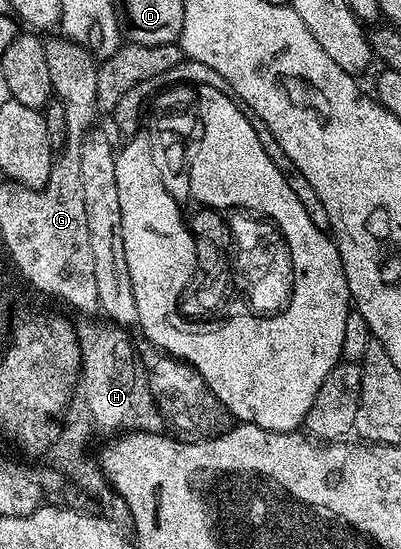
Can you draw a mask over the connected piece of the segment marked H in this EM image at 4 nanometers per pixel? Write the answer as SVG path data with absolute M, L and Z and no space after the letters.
M88 318L88 320L83 325L82 323L79 325L79 336L81 338L81 370L80 370L80 377L74 384L74 391L69 399L68 407L65 409L64 415L64 426L63 429L60 431L58 436L58 440L52 447L50 453L50 461L52 460L52 464L55 470L66 476L69 480L69 483L72 483L75 487L80 488L83 490L84 493L88 490L88 475L94 471L94 460L88 456L88 442L92 438L92 423L94 424L95 428L98 430L104 430L106 432L112 432L108 434L114 434L117 432L122 432L125 430L131 431L143 431L148 433L163 433L165 431L166 425L164 423L164 416L157 408L157 404L153 400L153 395L150 392L148 377L146 373L145 365L140 365L140 356L136 353L136 348L132 345L132 340L128 337L129 329L127 327L121 326L119 324L113 324L109 322L107 319L99 318L100 320L92 320L96 318Z

